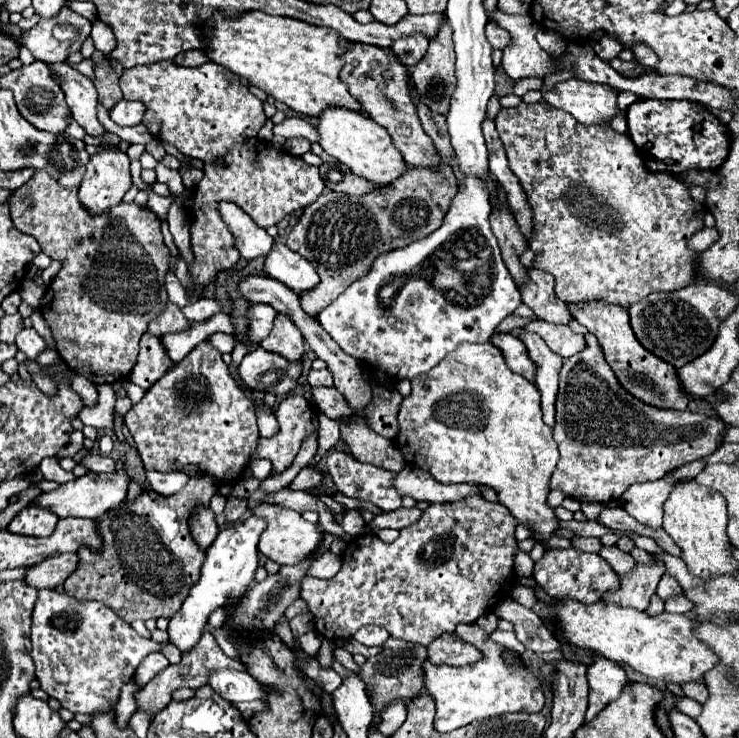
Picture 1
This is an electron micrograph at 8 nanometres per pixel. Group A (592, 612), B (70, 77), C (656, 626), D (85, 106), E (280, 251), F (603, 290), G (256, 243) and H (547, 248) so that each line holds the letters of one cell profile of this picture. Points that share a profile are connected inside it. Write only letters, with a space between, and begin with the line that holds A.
A C
B D
E
F H
G

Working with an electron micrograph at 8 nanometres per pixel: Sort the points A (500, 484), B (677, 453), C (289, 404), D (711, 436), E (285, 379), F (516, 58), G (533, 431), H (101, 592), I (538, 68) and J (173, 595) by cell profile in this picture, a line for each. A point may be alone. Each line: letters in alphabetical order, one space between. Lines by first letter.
A G
B D
C
E
F I
H J

